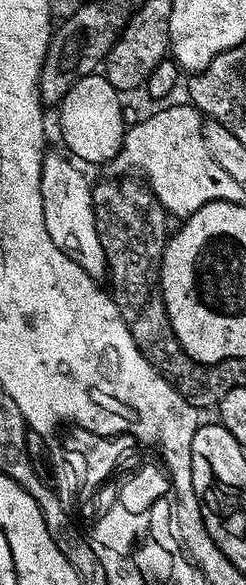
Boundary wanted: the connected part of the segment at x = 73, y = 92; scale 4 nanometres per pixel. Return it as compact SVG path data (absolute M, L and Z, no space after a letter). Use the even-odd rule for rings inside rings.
M104 74L79 78L79 82L75 82L71 90L67 90L59 105L61 140L66 144L64 147L68 155L78 161L86 160L89 164L108 165L112 162L125 141L127 125L124 122L122 107L122 93L118 92L115 86L111 86L111 82L107 82Z

